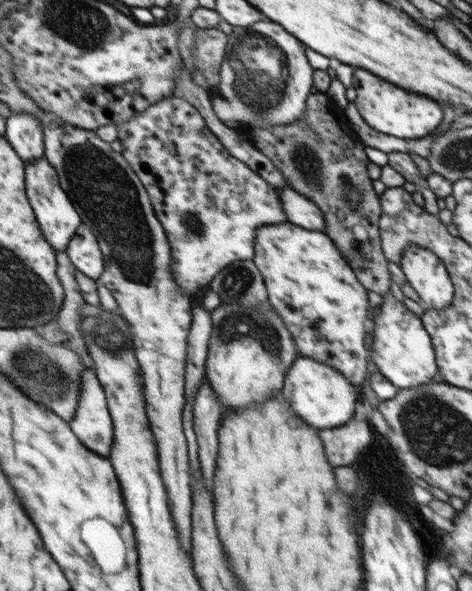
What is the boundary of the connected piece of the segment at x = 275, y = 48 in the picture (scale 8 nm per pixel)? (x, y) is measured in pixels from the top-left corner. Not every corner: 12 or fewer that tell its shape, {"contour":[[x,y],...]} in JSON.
{"contour":[[270,19],[227,36],[227,126],[300,119],[315,70]]}

